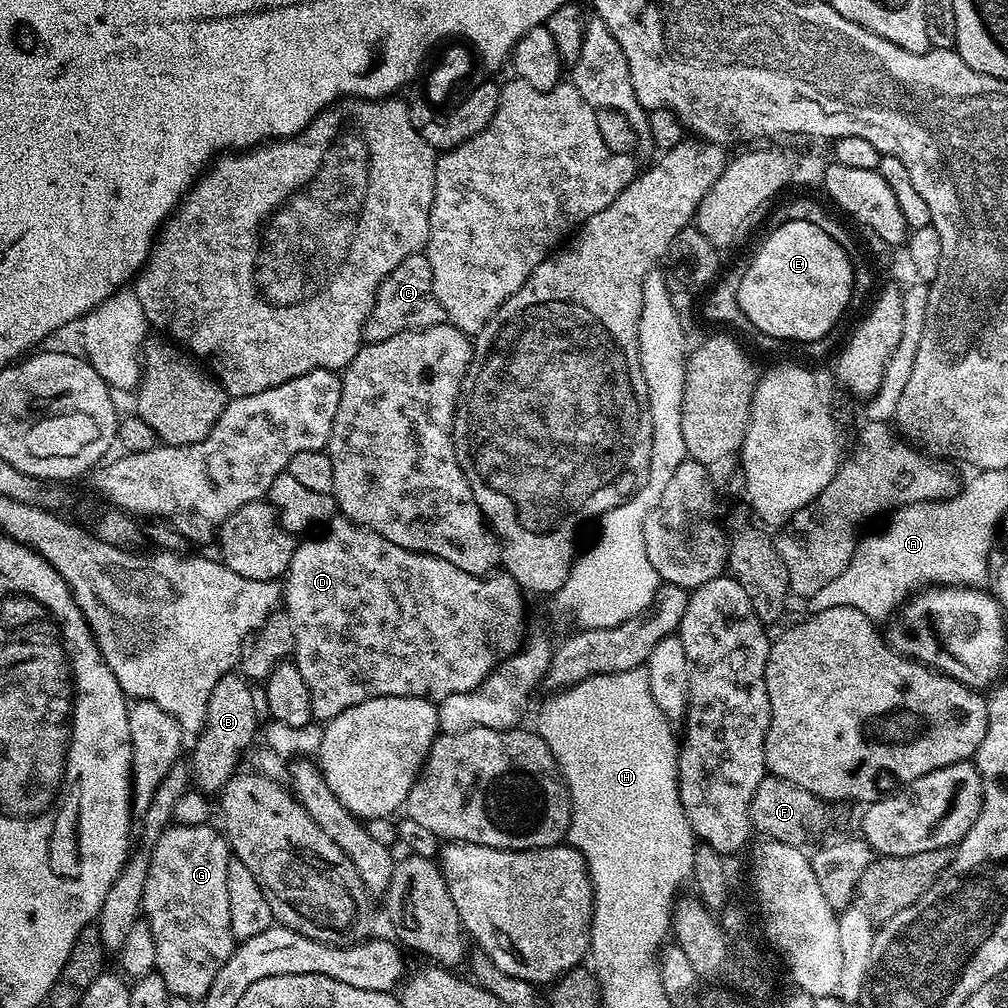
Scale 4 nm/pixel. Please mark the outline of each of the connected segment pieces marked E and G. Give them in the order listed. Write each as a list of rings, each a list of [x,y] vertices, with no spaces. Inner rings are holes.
[[[786,221],[777,223],[775,227],[761,242],[756,257],[747,261],[745,274],[737,290],[742,314],[761,336],[773,336],[781,342],[822,339],[840,324],[840,315],[849,311],[853,282],[851,258],[834,238],[830,238],[825,230],[820,230],[811,222]]]
[[[211,823],[206,824],[181,824],[169,826],[161,836],[154,850],[151,852],[150,869],[147,871],[146,886],[143,887],[143,906],[142,912],[151,932],[154,934],[155,942],[155,971],[166,982],[169,995],[186,997],[191,1000],[201,999],[209,991],[210,984],[214,981],[217,972],[224,966],[224,962],[230,958],[234,952],[236,939],[233,928],[230,926],[230,900],[227,893],[226,869],[232,859],[231,848],[228,841],[219,831],[212,829]]]

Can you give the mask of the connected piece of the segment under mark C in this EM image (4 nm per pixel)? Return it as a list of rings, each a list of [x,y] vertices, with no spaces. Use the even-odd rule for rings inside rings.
[[[415,252],[410,254],[410,258],[398,262],[398,266],[394,266],[394,270],[390,270],[390,274],[386,274],[378,286],[370,318],[366,318],[363,343],[386,342],[386,338],[394,338],[394,334],[422,330],[445,323],[445,320],[442,306],[434,294],[434,278],[427,255]]]

